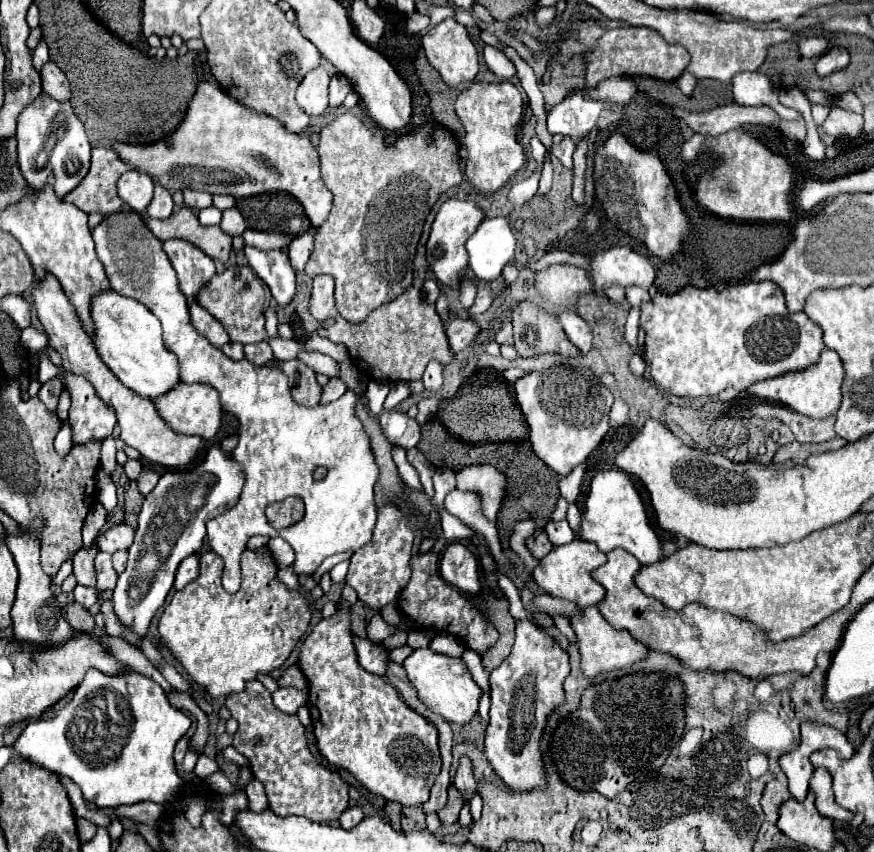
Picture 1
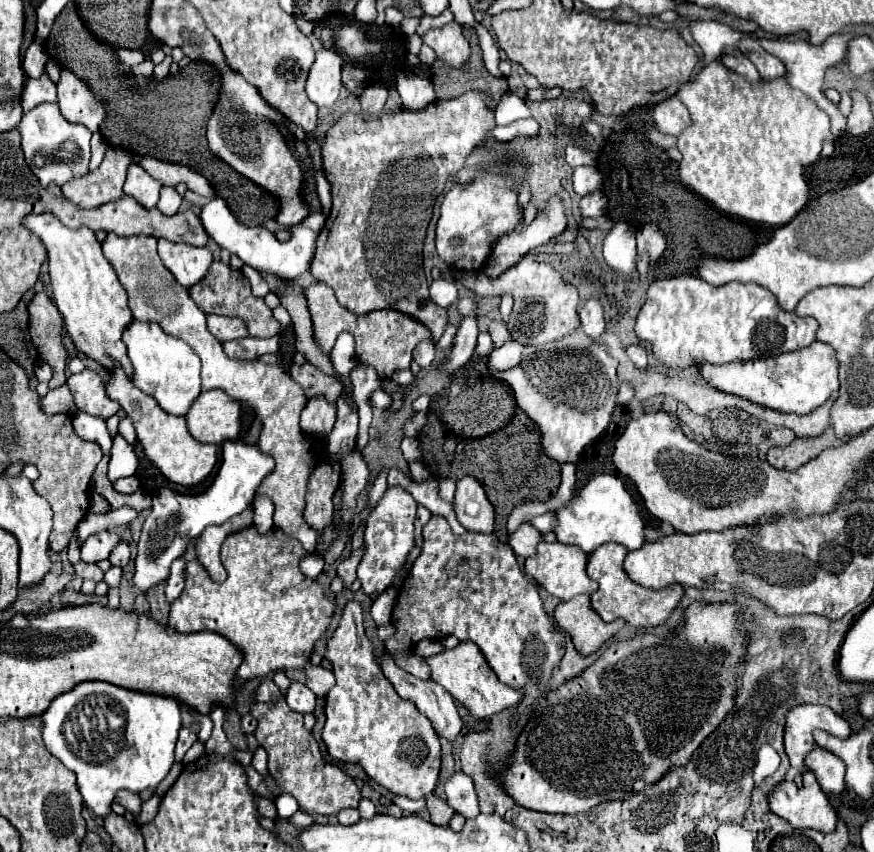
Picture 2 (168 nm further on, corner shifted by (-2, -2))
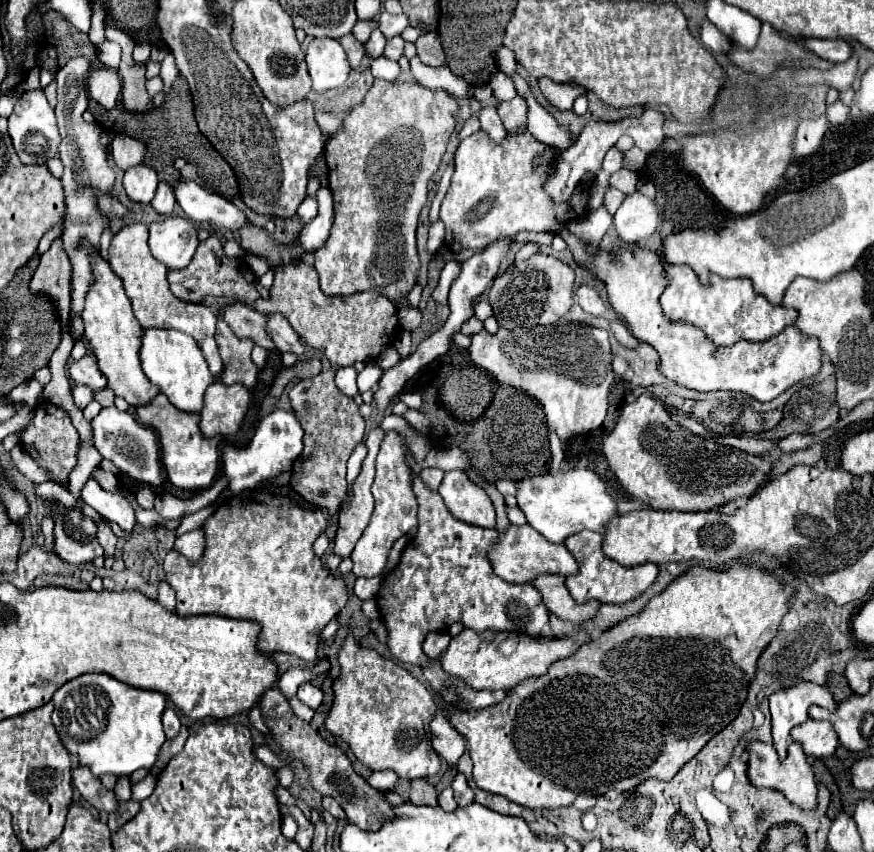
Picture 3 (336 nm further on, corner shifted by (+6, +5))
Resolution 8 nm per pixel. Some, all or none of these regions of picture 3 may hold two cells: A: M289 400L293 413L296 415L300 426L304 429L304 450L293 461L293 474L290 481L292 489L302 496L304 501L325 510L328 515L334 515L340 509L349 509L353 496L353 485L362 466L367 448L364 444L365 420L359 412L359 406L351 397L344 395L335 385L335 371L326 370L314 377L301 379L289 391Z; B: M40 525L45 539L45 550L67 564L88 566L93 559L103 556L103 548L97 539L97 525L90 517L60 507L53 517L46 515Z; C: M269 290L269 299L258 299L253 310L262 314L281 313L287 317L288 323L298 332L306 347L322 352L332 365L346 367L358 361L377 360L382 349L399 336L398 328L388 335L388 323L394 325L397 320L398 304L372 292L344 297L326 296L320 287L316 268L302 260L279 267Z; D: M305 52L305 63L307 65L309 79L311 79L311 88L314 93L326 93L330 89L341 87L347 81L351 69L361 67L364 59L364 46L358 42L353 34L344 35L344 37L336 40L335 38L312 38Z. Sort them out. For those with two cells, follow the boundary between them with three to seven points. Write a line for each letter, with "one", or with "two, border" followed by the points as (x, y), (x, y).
A: two, border (362, 442), (353, 449), (347, 458), (346, 489), (345, 495), (340, 502), (340, 508)
B: two, border (53, 517), (52, 533), (55, 554)
C: one
D: two, border (339, 40), (345, 54), (351, 68)

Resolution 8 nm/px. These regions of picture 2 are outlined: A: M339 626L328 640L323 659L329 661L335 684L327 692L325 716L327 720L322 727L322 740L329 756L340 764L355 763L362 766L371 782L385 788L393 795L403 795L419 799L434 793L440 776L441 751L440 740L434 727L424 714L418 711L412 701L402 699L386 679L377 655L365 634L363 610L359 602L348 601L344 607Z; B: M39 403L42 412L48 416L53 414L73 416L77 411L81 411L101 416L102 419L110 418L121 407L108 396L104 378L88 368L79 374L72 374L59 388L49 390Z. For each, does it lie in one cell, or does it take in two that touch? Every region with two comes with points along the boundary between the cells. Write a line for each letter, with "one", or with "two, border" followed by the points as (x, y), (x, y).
A: one
B: two, border (65, 384), (69, 387), (73, 402), (78, 410)

